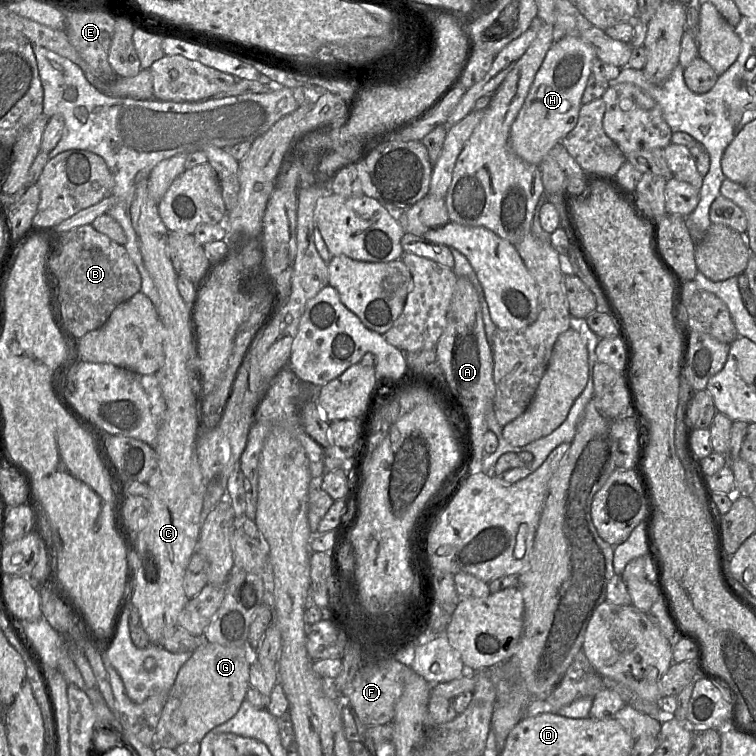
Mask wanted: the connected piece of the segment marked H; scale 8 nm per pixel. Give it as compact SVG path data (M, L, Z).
M565 35L553 42L510 129L510 147L520 158L539 165L548 152L574 129L595 59L593 49L578 37Z

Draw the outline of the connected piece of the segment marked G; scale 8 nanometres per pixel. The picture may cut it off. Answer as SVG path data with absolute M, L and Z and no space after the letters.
M248 638L247 644L240 647L226 647L202 639L202 644L193 651L189 660L180 668L174 684L168 692L153 736L152 748L154 751L162 747L175 749L183 743L199 743L213 728L231 719L245 700L246 692L250 687L250 664L251 653L248 647Z

